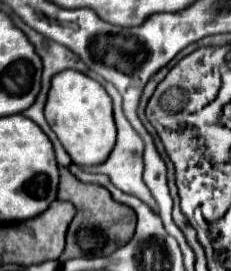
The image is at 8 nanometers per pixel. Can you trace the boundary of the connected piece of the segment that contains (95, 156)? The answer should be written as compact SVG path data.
M64 70L56 74L52 78L52 88L48 92L44 114L74 164L96 166L110 156L116 144L112 100L108 92L100 86L100 82L96 82L94 78L76 70Z

